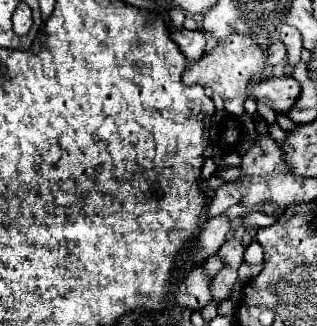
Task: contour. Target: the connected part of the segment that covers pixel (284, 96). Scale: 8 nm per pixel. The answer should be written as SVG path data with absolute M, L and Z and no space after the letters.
M285 75L269 77L253 85L253 97L267 101L275 113L283 113L283 115L287 115L293 109L299 91L301 91L299 83L293 77L285 77Z

